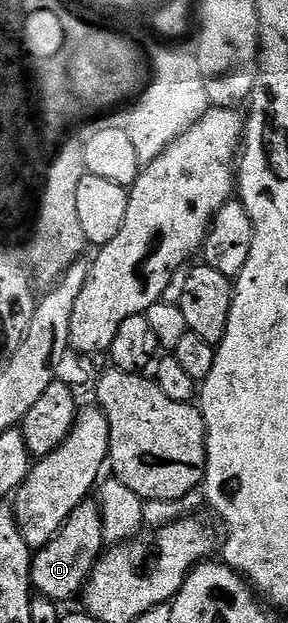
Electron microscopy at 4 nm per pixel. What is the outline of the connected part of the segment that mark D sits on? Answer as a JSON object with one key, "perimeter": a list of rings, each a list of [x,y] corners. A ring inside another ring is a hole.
{"perimeter":[[[93,500],[82,502],[68,516],[55,538],[33,555],[30,564],[31,587],[41,597],[51,598],[59,604],[65,603],[65,598],[70,598],[73,594],[81,595],[107,545],[105,527],[101,505]]]}

